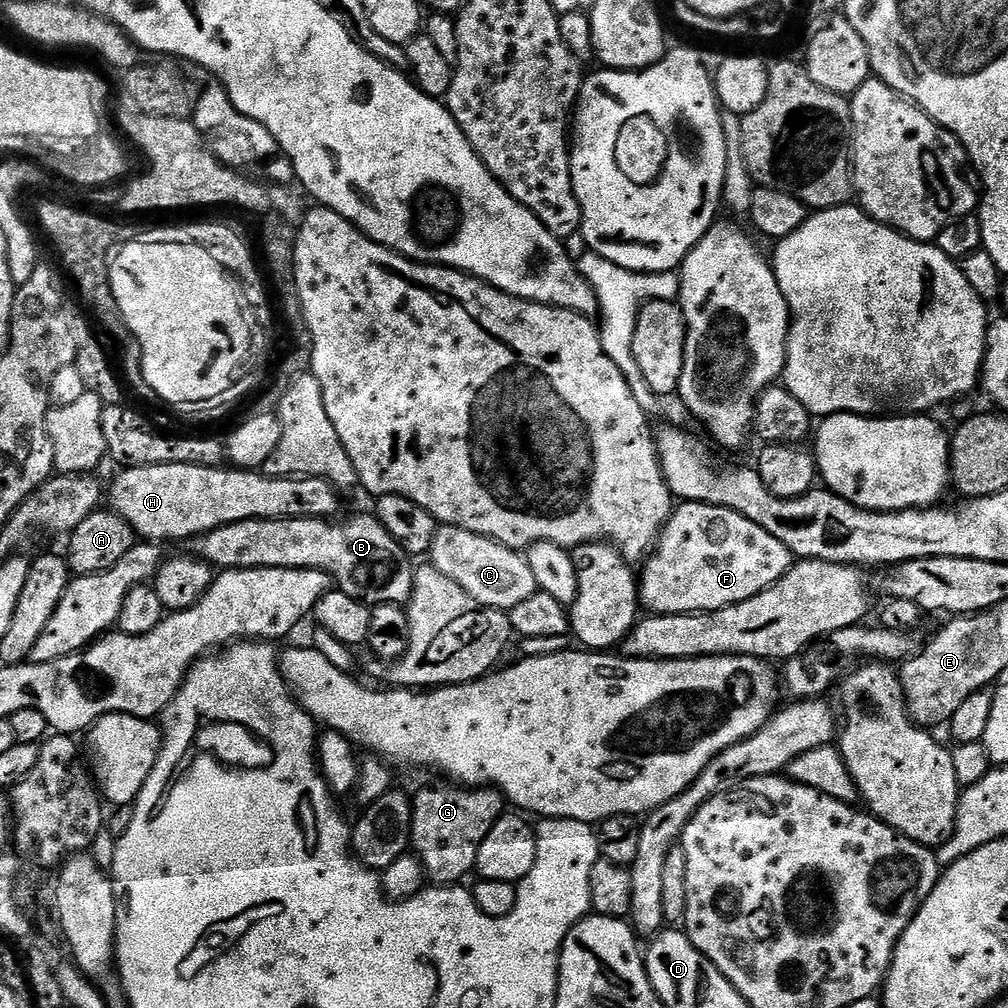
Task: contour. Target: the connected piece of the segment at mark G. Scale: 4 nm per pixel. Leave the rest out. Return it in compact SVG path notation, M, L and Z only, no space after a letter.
M440 782L437 788L424 788L412 801L411 851L429 881L436 886L456 886L476 866L478 846L490 834L494 822L505 815L503 792L492 786L453 786Z

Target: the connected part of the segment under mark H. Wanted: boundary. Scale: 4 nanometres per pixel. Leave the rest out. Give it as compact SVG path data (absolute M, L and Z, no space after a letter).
M155 464L141 468L124 468L109 488L107 485L106 504L111 511L119 514L144 542L188 540L191 536L200 538L216 528L243 520L293 520L295 516L322 520L335 517L339 513L336 511L340 508L341 497L327 480L319 480L316 476L266 476L260 470L233 470L231 467L224 467Z

